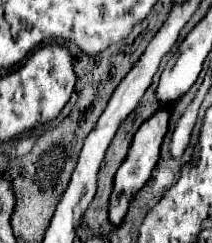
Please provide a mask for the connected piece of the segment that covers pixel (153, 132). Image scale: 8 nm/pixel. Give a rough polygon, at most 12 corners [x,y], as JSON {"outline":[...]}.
{"outline":[[171,107],[133,137],[115,175],[109,219],[119,225],[159,161]]}

